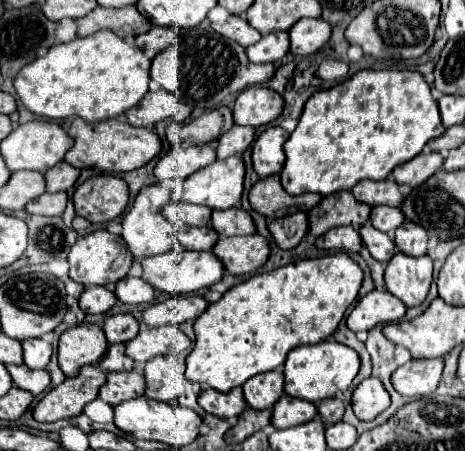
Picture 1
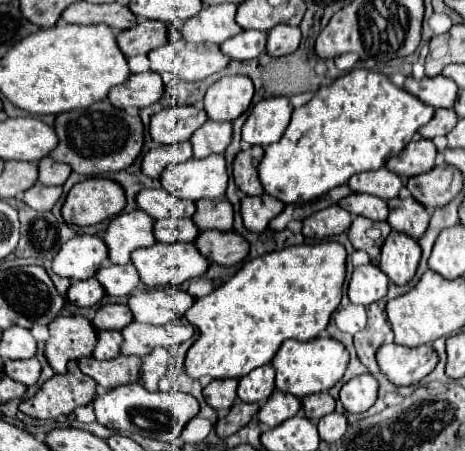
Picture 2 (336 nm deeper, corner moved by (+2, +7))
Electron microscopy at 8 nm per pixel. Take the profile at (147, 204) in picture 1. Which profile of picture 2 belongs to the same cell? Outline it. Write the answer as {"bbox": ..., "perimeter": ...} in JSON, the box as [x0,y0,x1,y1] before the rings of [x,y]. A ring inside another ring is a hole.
{"bbox":[104,209,156,265],"perimeter":[[[140,209],[116,215],[104,231],[108,259],[116,265],[126,265],[131,262],[130,257],[134,249],[154,245],[156,239],[152,233],[152,225],[154,219]]]}

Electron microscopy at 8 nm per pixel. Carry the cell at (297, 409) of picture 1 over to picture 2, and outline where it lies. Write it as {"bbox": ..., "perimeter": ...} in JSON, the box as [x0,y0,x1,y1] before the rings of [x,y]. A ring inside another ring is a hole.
{"bbox":[258,391,300,427],"perimeter":[[[274,391],[270,395],[270,399],[260,407],[258,411],[258,419],[260,423],[264,423],[266,427],[276,427],[278,423],[294,417],[300,411],[300,399],[290,395],[290,393],[282,393],[282,391]]]}

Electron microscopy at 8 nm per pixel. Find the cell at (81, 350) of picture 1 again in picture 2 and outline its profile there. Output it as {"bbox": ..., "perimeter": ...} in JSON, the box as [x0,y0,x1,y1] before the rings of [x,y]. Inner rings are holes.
{"bbox":[44,315,96,373],"perimeter":[[[82,315],[58,317],[58,319],[54,319],[54,321],[48,325],[48,331],[50,331],[50,337],[48,337],[48,341],[46,341],[44,355],[46,355],[50,367],[52,367],[56,373],[66,373],[66,361],[82,359],[82,357],[92,357],[94,343],[96,343],[96,329],[94,329],[94,325],[92,325],[86,317],[82,317]]]}

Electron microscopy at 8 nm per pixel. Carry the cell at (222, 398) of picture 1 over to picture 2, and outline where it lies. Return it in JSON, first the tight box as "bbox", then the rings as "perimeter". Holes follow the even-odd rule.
{"bbox":[204,379,238,409],"perimeter":[[[218,379],[204,387],[204,399],[214,409],[230,409],[236,401],[236,385],[238,379]]]}

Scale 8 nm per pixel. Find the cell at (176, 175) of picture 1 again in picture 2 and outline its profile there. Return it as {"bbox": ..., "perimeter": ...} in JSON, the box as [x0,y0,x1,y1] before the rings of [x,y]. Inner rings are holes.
{"bbox":[142,143,192,179],"perimeter":[[[178,143],[178,145],[160,145],[150,149],[144,159],[142,159],[142,173],[146,177],[158,179],[160,173],[168,167],[168,165],[177,165],[188,161],[192,157],[192,145],[186,143]]]}

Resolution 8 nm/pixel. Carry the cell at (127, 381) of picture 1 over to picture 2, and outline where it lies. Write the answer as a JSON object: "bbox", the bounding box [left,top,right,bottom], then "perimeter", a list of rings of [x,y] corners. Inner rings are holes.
{"bbox":[78,355,140,391],"perimeter":[[[118,355],[116,359],[106,361],[84,357],[78,361],[78,367],[106,391],[124,383],[136,383],[140,377],[140,359],[134,355]]]}

